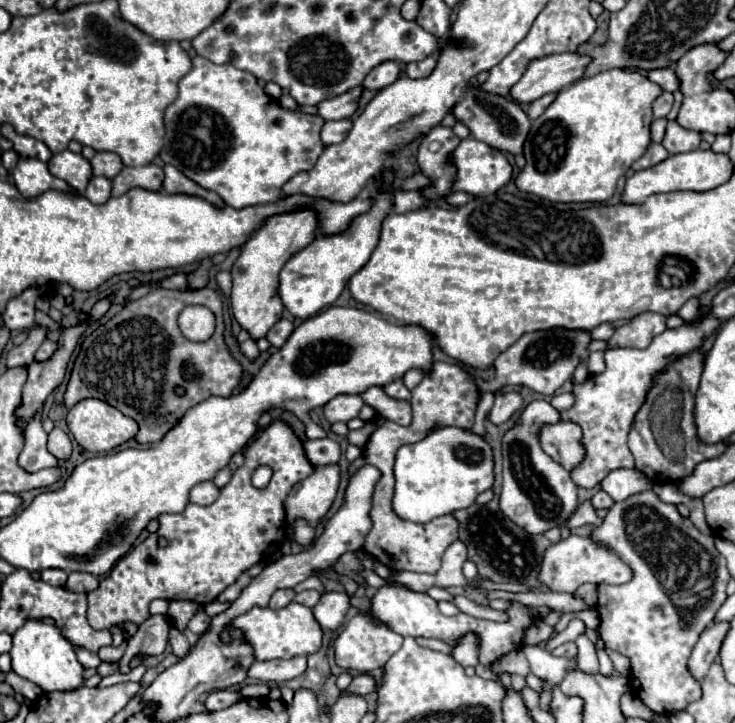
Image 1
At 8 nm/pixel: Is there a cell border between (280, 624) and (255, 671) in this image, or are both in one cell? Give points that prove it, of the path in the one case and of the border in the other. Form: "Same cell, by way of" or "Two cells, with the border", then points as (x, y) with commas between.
Two cells, with the border (257, 660), (261, 662), (271, 661), (274, 659), (288, 660), (292, 659), (292, 657), (307, 656)

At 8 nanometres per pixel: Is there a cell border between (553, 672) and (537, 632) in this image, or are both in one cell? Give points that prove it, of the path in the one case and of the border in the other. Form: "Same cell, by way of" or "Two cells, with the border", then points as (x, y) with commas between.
Two cells, with the border (523, 646), (545, 646)

